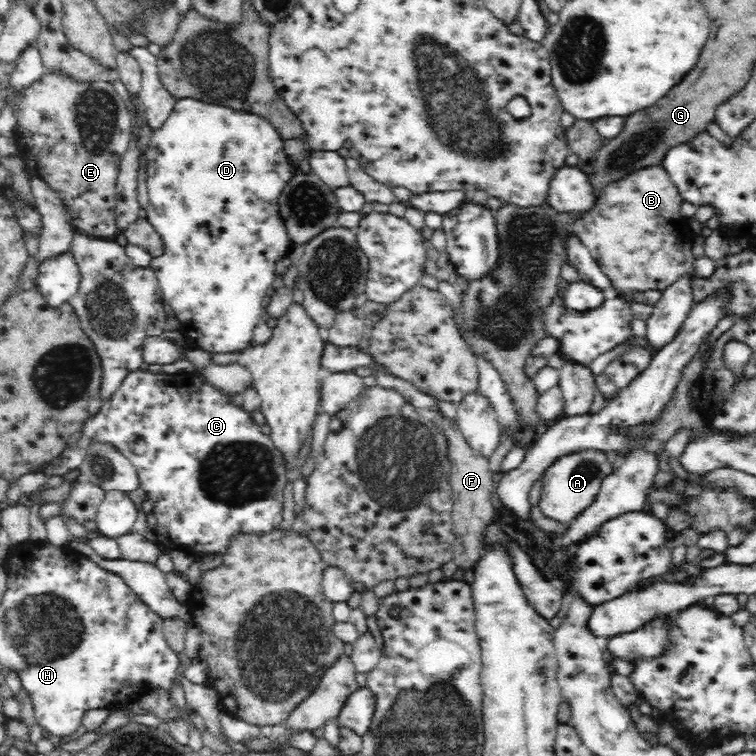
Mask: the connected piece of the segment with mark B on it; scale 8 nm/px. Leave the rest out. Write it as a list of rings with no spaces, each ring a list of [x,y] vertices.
[[[652,165],[636,170],[606,186],[599,194],[596,204],[582,218],[573,222],[574,237],[589,249],[601,270],[612,280],[618,292],[630,290],[664,290],[682,278],[682,274],[693,272],[695,258],[692,255],[696,234],[687,227],[688,219],[682,216],[681,191],[672,182],[670,175],[661,165]]]

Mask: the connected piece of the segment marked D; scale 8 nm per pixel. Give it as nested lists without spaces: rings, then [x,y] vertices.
[[[179,98],[168,118],[153,131],[149,146],[145,150],[147,174],[147,190],[149,203],[146,208],[149,223],[159,234],[163,243],[163,252],[156,258],[152,258],[149,268],[156,274],[159,281],[163,300],[173,309],[174,315],[180,321],[179,329],[187,338],[194,340],[198,348],[208,352],[238,353],[250,346],[253,340],[253,330],[260,324],[262,318],[262,298],[268,294],[277,274],[275,273],[276,262],[287,257],[290,250],[295,246],[290,241],[290,235],[286,231],[286,219],[282,216],[278,198],[282,196],[286,186],[293,181],[298,173],[299,165],[292,162],[289,154],[284,149],[284,138],[278,130],[262,115],[239,111],[229,106],[208,104],[195,98]]]

